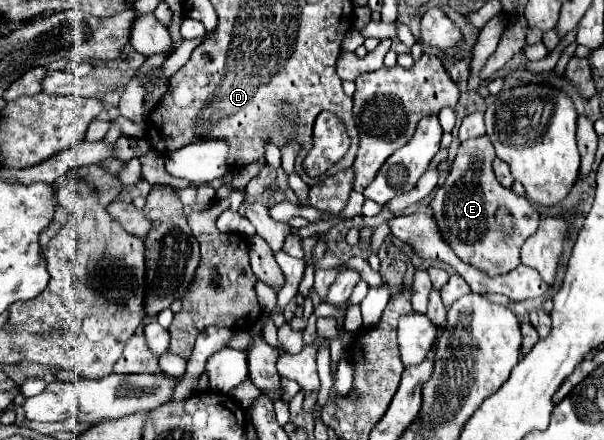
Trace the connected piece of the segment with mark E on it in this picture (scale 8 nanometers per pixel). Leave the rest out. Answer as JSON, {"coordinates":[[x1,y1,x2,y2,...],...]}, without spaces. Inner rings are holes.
{"coordinates":[[487,135,463,141,451,165,451,173,447,175,445,183,437,189,431,201,431,209,435,213,441,235,453,247,457,257,485,271,491,277,509,273,521,263,519,249,525,237,531,237,539,225,539,213,533,207,533,203,527,201,525,197,515,195,511,189,503,187,495,179,491,167,493,159,495,159,495,151],[499,209,507,209,515,219,515,227,511,235,505,233,501,225,497,225,495,213]]}

